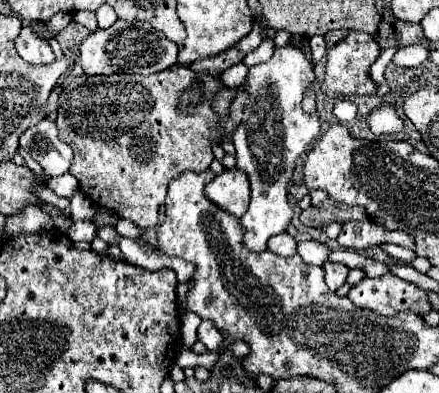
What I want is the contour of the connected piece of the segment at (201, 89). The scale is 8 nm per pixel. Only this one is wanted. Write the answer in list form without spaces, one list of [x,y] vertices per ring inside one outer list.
[[[180,65],[148,77],[132,73],[124,73],[124,77],[74,77],[60,93],[56,125],[60,141],[68,143],[74,151],[74,161],[68,173],[78,179],[78,189],[100,207],[110,209],[118,219],[132,221],[138,229],[156,227],[158,209],[164,203],[168,183],[184,171],[206,171],[214,159],[212,143],[226,133],[234,133],[240,123],[246,101],[244,87],[238,89],[240,93],[232,103],[228,119],[220,119],[212,113],[210,99],[222,87],[224,83],[218,77],[194,73]]]

